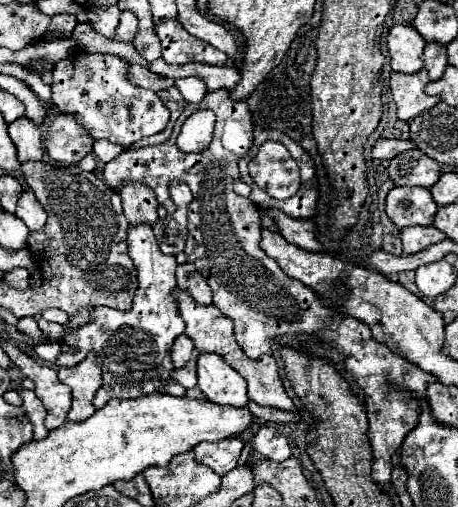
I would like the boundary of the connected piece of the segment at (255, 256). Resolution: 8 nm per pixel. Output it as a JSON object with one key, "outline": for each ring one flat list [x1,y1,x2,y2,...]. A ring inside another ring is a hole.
{"outline":[[225,88,209,92,203,102,187,104,181,112,179,120,173,126,173,132,165,144,145,146,139,150,127,148,115,160,111,160,105,168,105,182,111,188,119,188,121,180,143,182,153,188,159,204,175,212,175,204,169,196,169,182,181,180,187,182,193,200,187,208,187,260,197,266,197,270,205,276,207,284,213,292,213,304,221,310,223,316,231,318,235,324,235,342,249,358,259,358,263,354,271,354,271,344,283,336,293,334,313,334,317,332,323,340,331,342,337,350,345,352,345,368,353,374,355,382,365,392,365,406,369,418,369,440,373,448,373,480,379,486,389,484,391,480,391,456,401,448,405,436,417,426,421,414,421,398,425,400,425,388,429,382,437,382,437,376,421,370,409,360,391,352,385,344,377,342,371,336,369,326,363,322,339,316,333,310,325,308,313,290,303,286,301,282,285,276,279,264,269,258,259,248,259,212,257,206,243,196,237,196,233,190,233,182,239,178,237,162,241,156,249,152,253,144,253,124,249,116,249,108,245,102,233,102],[195,110,213,110,217,116,213,140,207,150,199,154,185,154,177,148,175,140,183,126,183,122]]}

